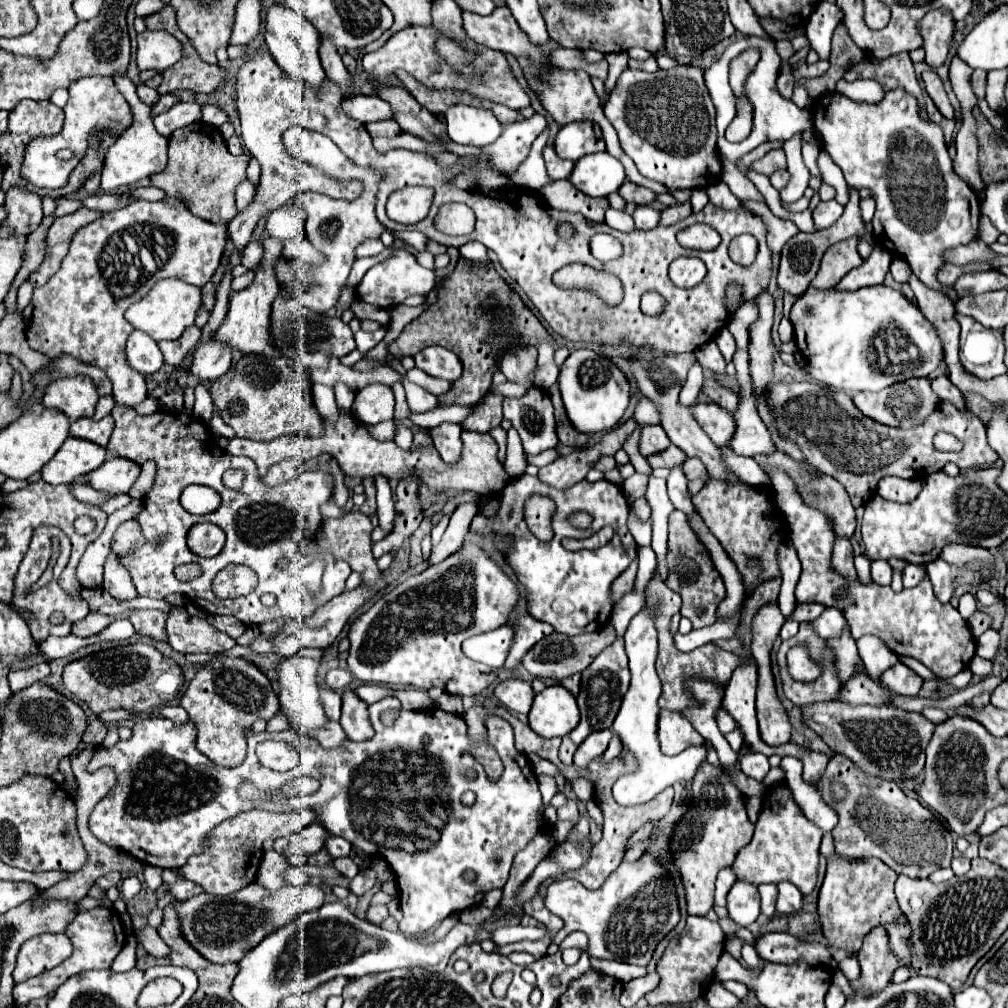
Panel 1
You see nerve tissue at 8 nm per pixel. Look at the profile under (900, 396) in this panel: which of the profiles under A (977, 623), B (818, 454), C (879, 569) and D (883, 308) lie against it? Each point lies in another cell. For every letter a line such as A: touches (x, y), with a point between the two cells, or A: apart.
A: apart
B: touches (890, 425)
C: apart
D: touches (906, 379)

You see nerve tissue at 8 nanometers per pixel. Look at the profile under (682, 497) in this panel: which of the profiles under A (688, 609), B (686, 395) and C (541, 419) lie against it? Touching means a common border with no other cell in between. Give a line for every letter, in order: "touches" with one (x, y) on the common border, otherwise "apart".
A: touches (683, 512)
B: apart
C: apart

